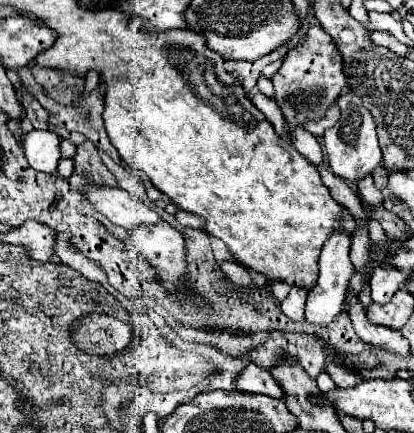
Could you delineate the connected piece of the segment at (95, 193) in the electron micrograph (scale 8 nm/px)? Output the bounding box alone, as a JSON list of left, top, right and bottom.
[83,185,159,231]

